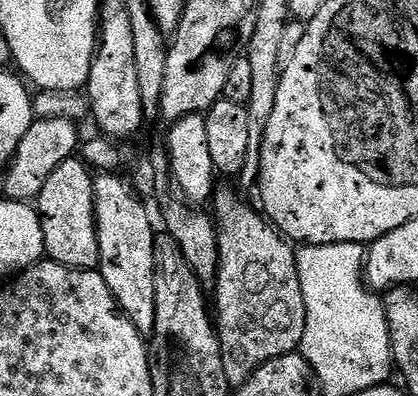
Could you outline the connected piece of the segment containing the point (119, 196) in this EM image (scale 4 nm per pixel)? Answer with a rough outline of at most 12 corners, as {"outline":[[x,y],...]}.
{"outline":[[119,174],[95,176],[98,272],[155,331],[157,229]]}

